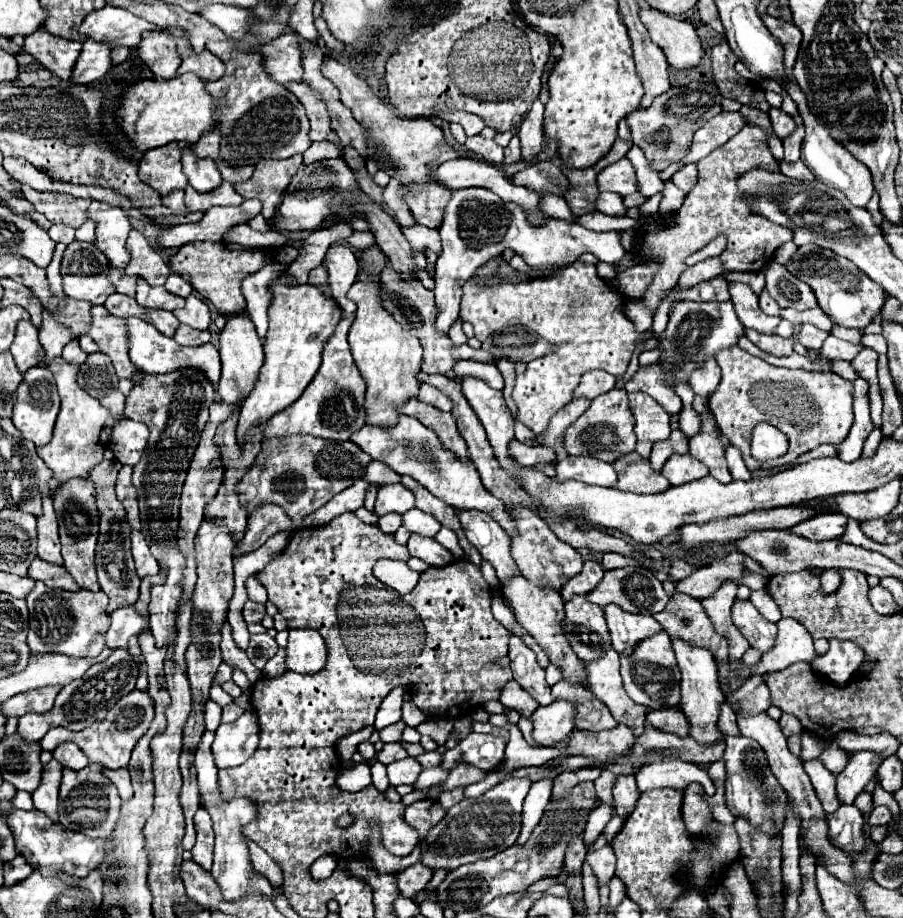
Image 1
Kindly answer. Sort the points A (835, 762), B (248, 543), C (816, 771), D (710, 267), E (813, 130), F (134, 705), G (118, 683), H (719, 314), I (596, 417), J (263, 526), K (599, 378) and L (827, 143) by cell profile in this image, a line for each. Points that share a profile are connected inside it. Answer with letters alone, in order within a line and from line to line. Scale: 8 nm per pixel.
A
B J
C
D
E L
F
G
H
I
K

